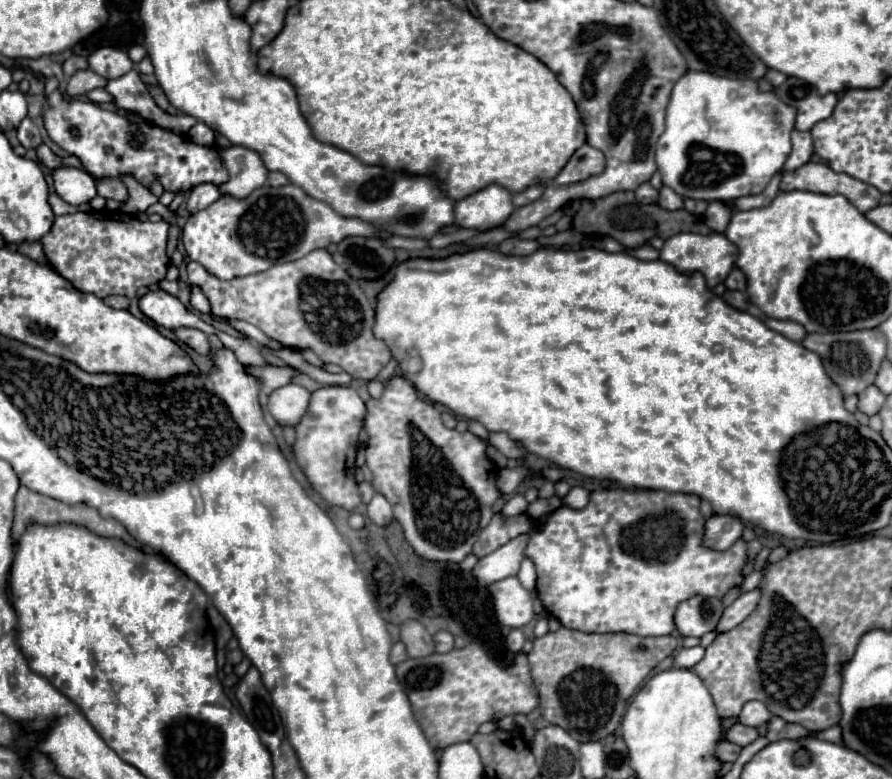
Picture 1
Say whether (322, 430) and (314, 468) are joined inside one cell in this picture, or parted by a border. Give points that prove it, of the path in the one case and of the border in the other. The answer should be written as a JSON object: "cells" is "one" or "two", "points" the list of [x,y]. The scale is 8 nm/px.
{"cells":"one","points":[[312,449]]}

